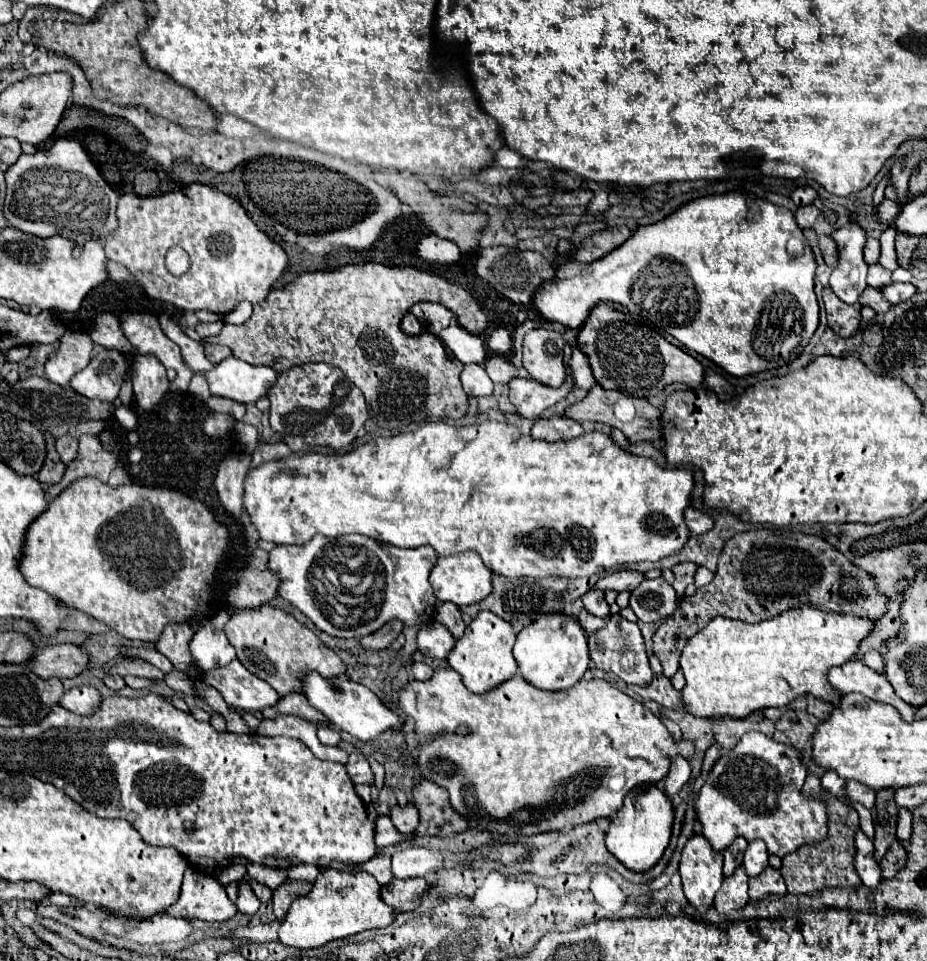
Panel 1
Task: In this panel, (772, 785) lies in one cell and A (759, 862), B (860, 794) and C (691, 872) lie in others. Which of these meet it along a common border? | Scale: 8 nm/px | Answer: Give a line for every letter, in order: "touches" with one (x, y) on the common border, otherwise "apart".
A: touches (761, 841)
B: apart
C: touches (709, 844)

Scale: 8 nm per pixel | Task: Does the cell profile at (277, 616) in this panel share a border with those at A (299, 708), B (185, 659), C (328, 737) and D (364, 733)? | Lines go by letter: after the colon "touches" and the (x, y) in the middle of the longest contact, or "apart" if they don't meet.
A: touches (292, 691)
B: apart
C: apart
D: touches (321, 675)

